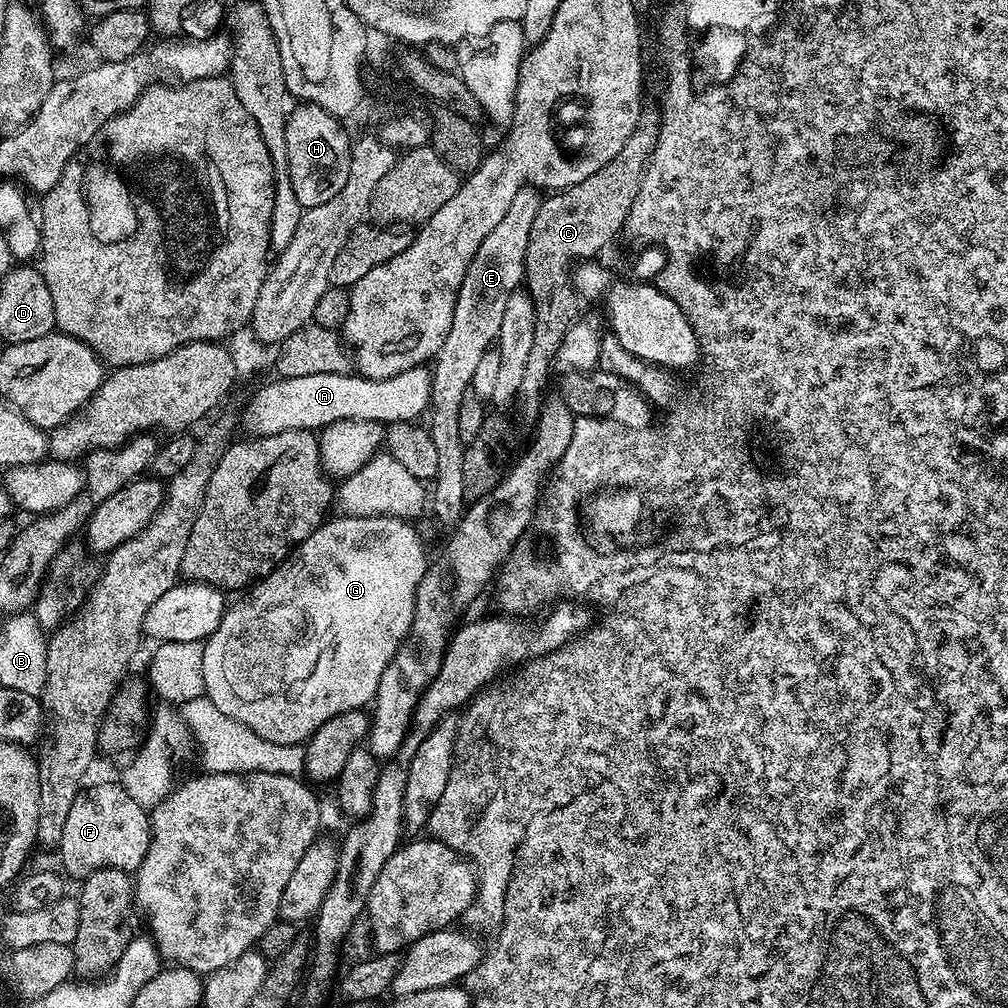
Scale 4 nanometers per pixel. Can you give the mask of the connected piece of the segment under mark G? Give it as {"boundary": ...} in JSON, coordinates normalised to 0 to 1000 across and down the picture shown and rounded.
{"boundary":[[[339,512],[322,515],[316,524],[304,534],[286,555],[270,566],[261,575],[254,576],[245,584],[243,595],[223,606],[220,617],[216,617],[216,625],[201,636],[200,673],[202,674],[202,689],[220,704],[220,708],[228,708],[232,716],[240,716],[240,720],[248,720],[256,732],[264,732],[264,736],[280,736],[281,738],[301,739],[319,720],[319,716],[327,716],[327,712],[339,709],[340,706],[351,706],[368,699],[373,693],[375,677],[379,677],[379,669],[383,661],[393,652],[397,639],[405,632],[405,626],[411,617],[411,601],[415,581],[419,573],[426,567],[425,552],[421,549],[421,540],[410,521],[393,512]]]}

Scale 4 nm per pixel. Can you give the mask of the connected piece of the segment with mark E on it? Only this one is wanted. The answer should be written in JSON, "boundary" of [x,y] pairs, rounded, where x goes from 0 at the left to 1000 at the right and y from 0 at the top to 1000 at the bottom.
{"boundary":[[[521,184],[518,188],[510,192],[510,197],[498,219],[494,220],[494,223],[490,224],[486,232],[478,238],[455,286],[454,296],[451,298],[450,315],[447,316],[447,325],[442,333],[442,339],[436,345],[429,361],[425,426],[434,444],[435,470],[429,478],[432,486],[427,490],[427,508],[430,508],[432,516],[438,523],[444,524],[443,526],[455,520],[462,506],[458,470],[458,454],[462,438],[457,435],[457,427],[454,425],[458,399],[467,384],[475,356],[493,338],[496,320],[506,292],[515,287],[519,281],[524,232],[538,199],[539,195],[535,188],[528,184]]]}

